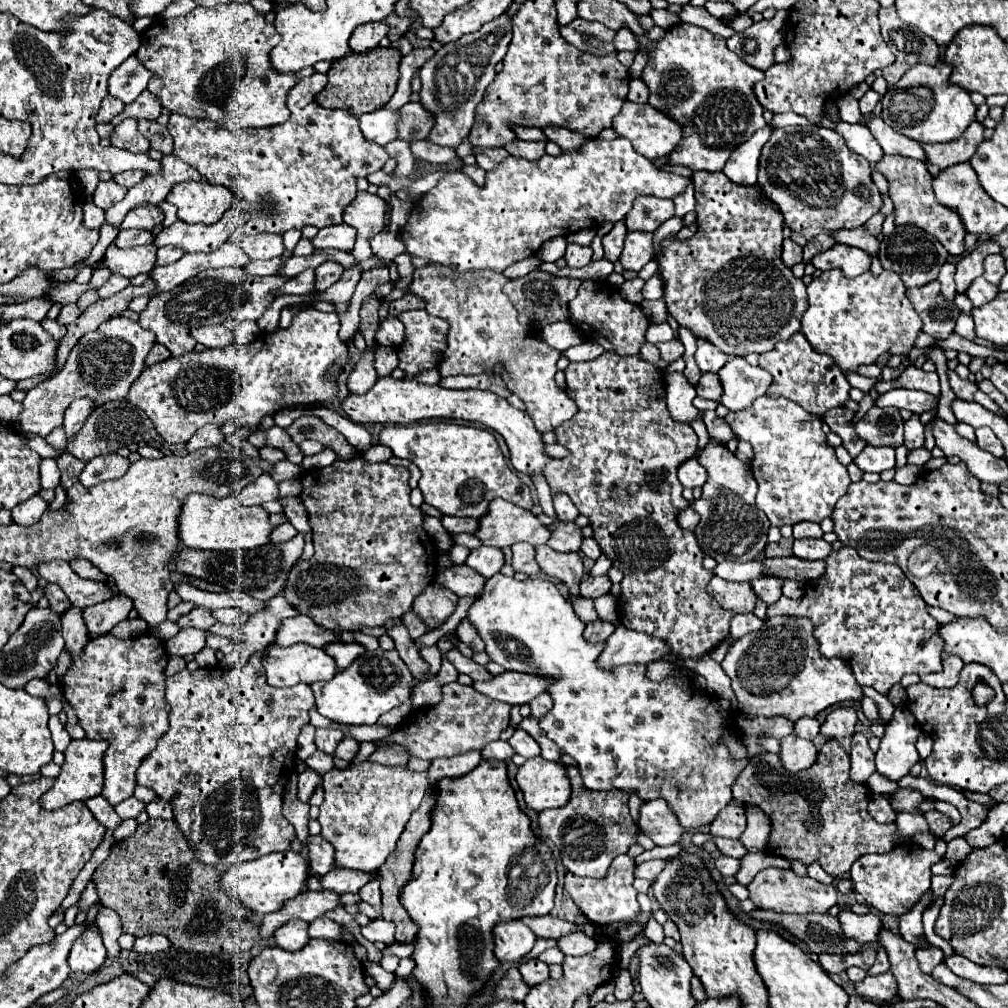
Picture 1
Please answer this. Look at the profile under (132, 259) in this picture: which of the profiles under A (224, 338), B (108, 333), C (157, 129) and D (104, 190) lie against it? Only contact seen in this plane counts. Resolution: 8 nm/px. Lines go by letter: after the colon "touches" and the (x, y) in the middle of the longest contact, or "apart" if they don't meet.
A: apart
B: apart
C: apart
D: apart

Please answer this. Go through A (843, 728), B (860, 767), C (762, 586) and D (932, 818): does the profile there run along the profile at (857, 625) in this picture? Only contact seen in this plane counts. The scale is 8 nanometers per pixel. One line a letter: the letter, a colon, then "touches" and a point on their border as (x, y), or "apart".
A: apart
B: apart
C: touches (775, 601)
D: apart

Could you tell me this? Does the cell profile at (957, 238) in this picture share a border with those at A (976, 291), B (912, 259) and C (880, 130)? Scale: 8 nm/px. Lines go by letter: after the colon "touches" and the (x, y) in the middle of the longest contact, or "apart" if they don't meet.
A: apart
B: touches (928, 232)
C: touches (915, 159)

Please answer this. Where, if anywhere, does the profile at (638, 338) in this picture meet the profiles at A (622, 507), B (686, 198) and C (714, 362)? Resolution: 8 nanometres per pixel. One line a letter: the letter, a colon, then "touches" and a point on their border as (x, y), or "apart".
A: touches (621, 355)
B: apart
C: apart

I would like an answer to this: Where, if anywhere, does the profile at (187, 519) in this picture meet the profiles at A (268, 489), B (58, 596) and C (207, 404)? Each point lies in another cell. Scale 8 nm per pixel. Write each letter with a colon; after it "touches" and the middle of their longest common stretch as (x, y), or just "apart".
A: touches (246, 505)
B: apart
C: apart

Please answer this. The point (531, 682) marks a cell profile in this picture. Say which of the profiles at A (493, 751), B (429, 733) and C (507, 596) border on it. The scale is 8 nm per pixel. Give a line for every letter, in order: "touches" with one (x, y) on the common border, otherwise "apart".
A: apart
B: touches (490, 697)
C: touches (531, 674)

